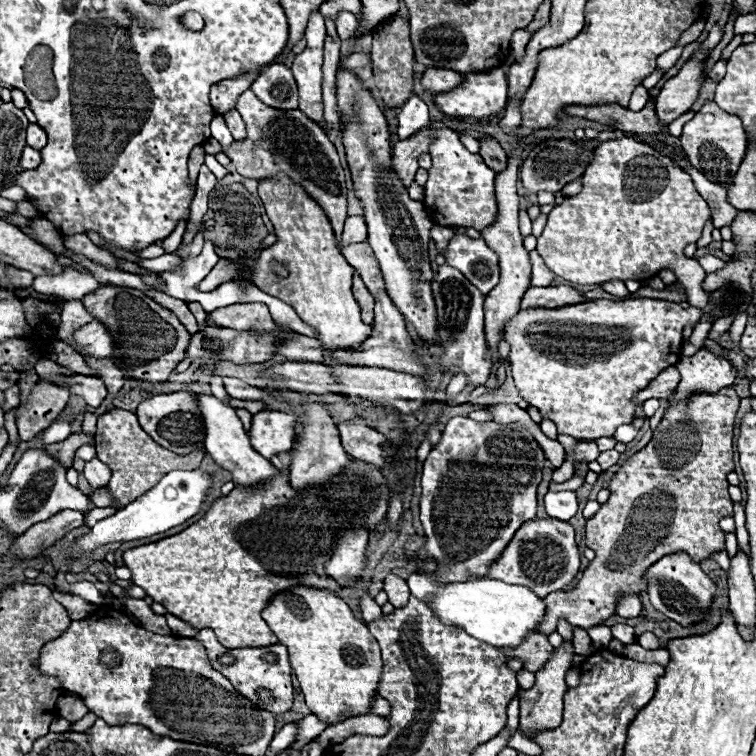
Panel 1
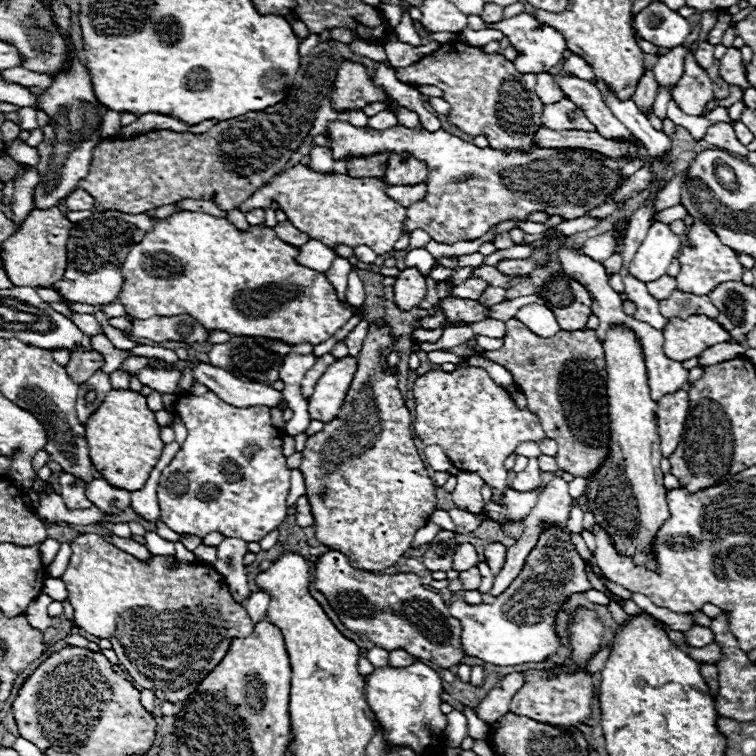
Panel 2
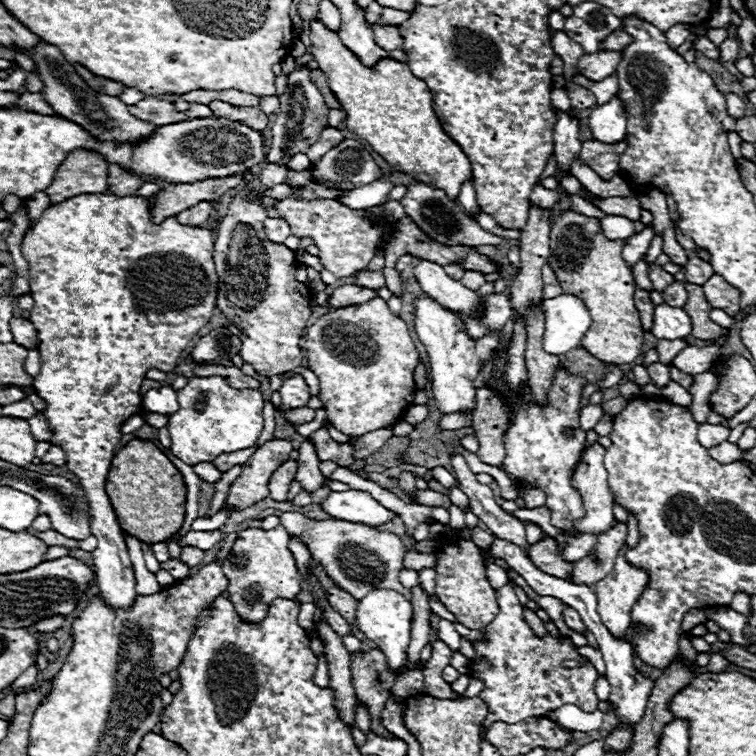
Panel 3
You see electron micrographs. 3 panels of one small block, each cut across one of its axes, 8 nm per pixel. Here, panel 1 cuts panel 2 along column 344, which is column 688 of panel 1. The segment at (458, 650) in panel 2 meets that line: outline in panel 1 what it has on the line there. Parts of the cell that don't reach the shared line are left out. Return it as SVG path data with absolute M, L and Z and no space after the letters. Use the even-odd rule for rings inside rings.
M672 554L660 558L648 568L646 582L648 582L648 594L652 606L682 626L692 626L696 622L702 622L716 594L714 582L702 572L700 564L688 558L688 554Z

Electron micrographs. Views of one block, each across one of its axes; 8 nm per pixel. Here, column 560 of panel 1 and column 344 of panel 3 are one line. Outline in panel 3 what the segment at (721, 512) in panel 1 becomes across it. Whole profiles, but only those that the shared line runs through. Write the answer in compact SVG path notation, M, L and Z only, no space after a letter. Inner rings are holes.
M328 588L328 590L326 590L326 596L328 596L330 606L332 606L338 614L342 614L342 618L344 618L346 622L352 624L352 622L356 620L358 600L356 600L352 594L344 592L342 588Z

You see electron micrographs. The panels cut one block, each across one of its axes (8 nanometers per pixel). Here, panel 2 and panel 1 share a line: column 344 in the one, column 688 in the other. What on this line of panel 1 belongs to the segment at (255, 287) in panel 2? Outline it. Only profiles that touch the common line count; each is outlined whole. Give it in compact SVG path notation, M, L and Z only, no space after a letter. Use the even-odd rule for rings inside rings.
M628 298L622 302L612 302L612 300L590 300L590 302L582 302L582 304L574 304L574 306L562 306L562 308L530 308L530 310L518 310L506 324L502 330L502 340L510 344L510 370L512 370L512 378L514 384L520 392L520 396L534 408L538 408L538 412L542 414L542 418L552 420L558 426L558 434L568 434L576 440L598 440L602 436L614 436L616 428L622 424L630 424L634 420L634 396L644 390L662 370L666 370L668 366L674 366L680 356L682 356L682 328L686 324L696 324L702 318L702 310L690 306L690 308L682 308L676 302L668 302L668 300L658 300L658 298Z

